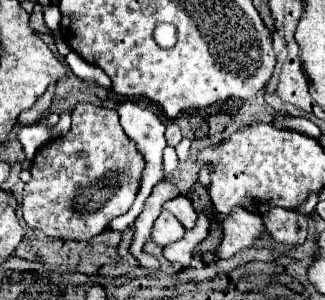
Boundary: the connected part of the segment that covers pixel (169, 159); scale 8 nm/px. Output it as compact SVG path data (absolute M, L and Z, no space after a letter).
M167 146L163 152L164 176L173 172L178 166L178 162L175 148Z

